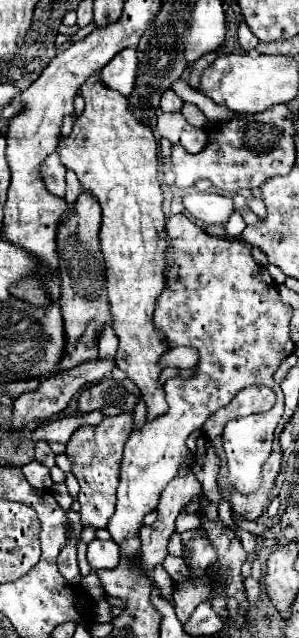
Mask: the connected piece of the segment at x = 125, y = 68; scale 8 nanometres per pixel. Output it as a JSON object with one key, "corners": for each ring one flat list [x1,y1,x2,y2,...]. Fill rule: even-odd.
{"corners":[[125,49,99,71,99,79,109,89,115,89,127,97,135,87,135,71,137,71,137,51]]}

